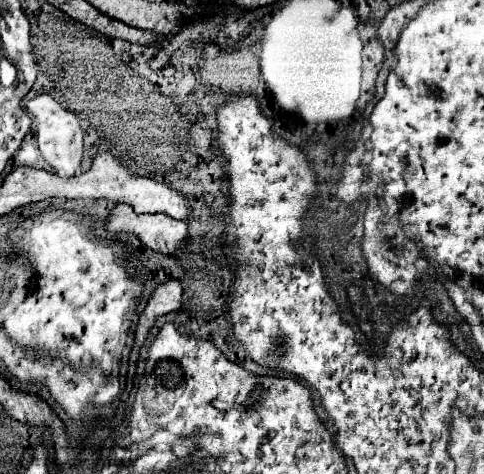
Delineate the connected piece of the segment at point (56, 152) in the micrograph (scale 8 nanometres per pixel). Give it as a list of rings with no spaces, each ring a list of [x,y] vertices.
[[[37,95],[25,103],[27,111],[37,119],[37,141],[43,159],[57,171],[59,177],[73,177],[79,171],[83,159],[83,131],[79,127],[79,119],[63,109],[53,97]]]

